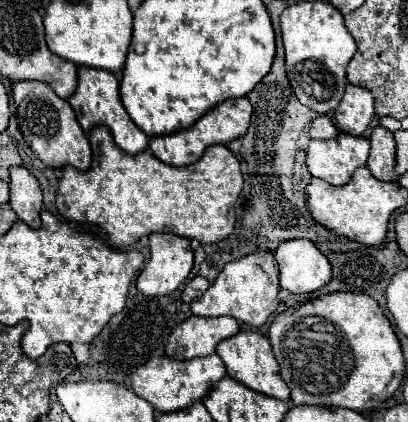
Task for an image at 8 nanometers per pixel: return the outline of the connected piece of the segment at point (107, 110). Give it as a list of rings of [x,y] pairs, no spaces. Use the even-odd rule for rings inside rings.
[[[78,68],[78,86],[74,94],[68,98],[70,106],[74,108],[80,126],[88,134],[94,126],[108,126],[116,144],[130,152],[138,154],[140,150],[148,148],[148,136],[132,122],[128,112],[122,106],[120,100],[120,88],[118,88],[118,78],[112,72],[100,72],[100,68]]]

